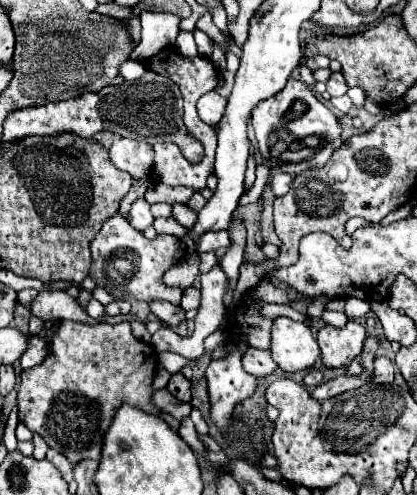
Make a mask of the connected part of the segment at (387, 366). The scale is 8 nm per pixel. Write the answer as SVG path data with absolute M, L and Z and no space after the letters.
M377 357L375 359L375 369L373 369L373 381L375 383L393 383L393 373L395 365L387 357Z

